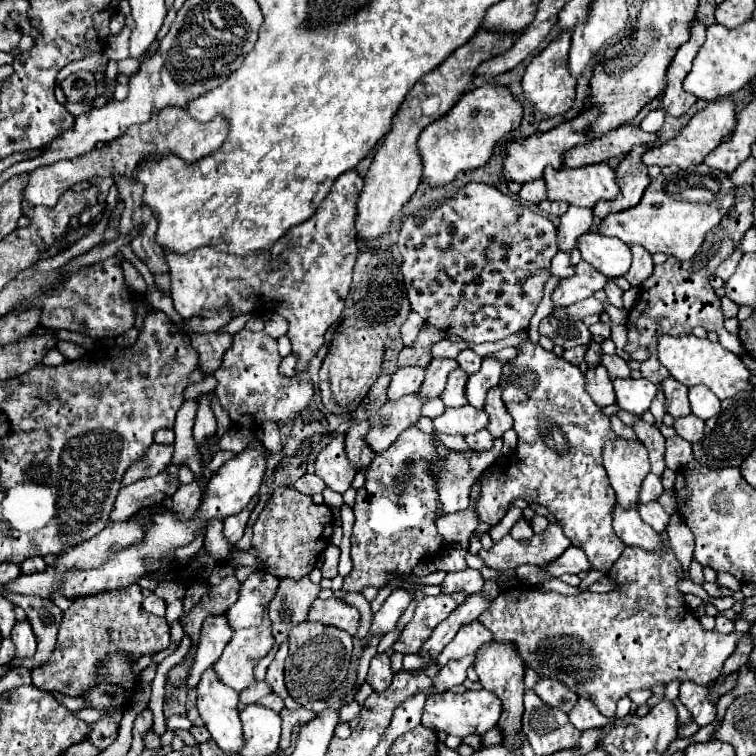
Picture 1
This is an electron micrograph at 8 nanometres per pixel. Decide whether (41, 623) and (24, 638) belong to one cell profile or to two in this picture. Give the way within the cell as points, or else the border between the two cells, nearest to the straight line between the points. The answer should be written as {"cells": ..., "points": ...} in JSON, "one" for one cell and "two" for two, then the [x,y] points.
{"cells":"two","points":[[14,660],[29,659],[36,654],[37,641],[34,632],[32,631],[31,625],[27,622],[27,620]]}

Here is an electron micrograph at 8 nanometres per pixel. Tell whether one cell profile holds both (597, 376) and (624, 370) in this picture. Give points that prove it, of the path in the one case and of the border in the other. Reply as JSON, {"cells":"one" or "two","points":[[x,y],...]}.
{"cells":"two","points":[[600,365],[603,365],[608,370],[608,375],[613,380]]}

